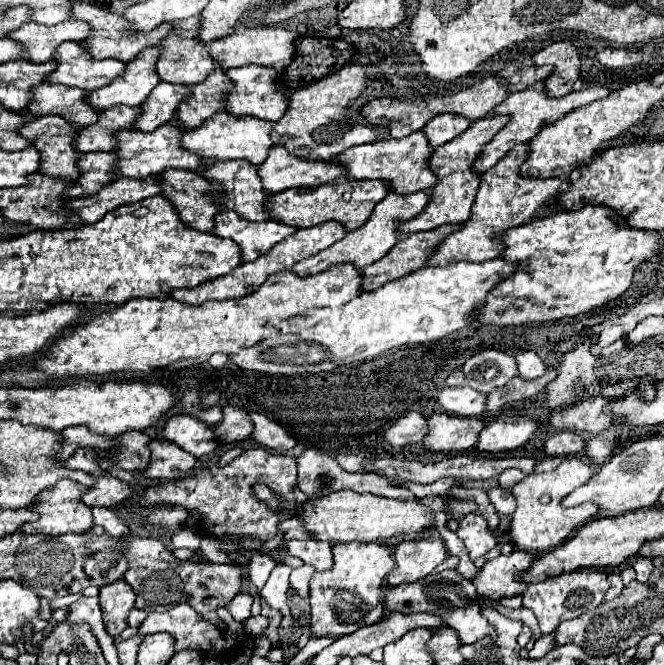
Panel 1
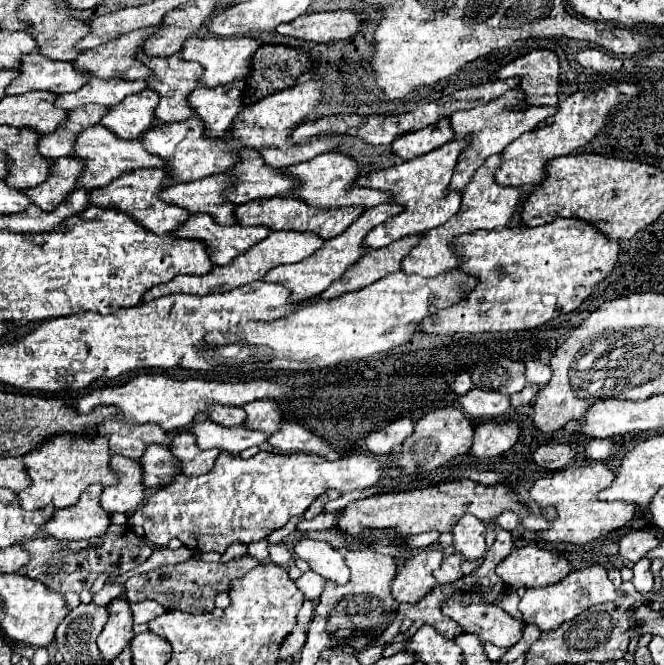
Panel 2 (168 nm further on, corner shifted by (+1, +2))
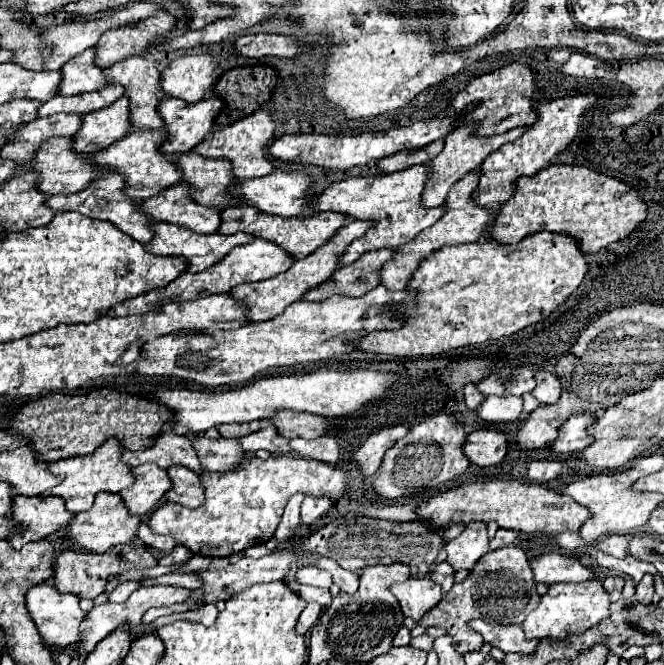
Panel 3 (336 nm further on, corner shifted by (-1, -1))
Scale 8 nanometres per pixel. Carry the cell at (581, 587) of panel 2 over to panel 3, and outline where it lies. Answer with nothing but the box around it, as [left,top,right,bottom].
[523,579,609,639]

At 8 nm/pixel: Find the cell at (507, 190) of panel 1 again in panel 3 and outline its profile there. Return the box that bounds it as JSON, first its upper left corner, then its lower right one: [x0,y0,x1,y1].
[381,169,493,289]

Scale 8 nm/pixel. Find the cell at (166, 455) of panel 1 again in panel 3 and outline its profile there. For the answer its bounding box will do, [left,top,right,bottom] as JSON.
[193,435,243,471]

